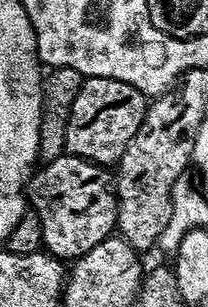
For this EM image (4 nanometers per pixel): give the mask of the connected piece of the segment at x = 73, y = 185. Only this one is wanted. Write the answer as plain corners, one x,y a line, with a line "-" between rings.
64,153
52,161
42,163
30,177
28,184
29,210
40,217
40,233
43,248
54,258
63,261
79,259
84,253
96,249
100,241
111,238
118,226
118,197
112,175
105,166
81,159
78,155

